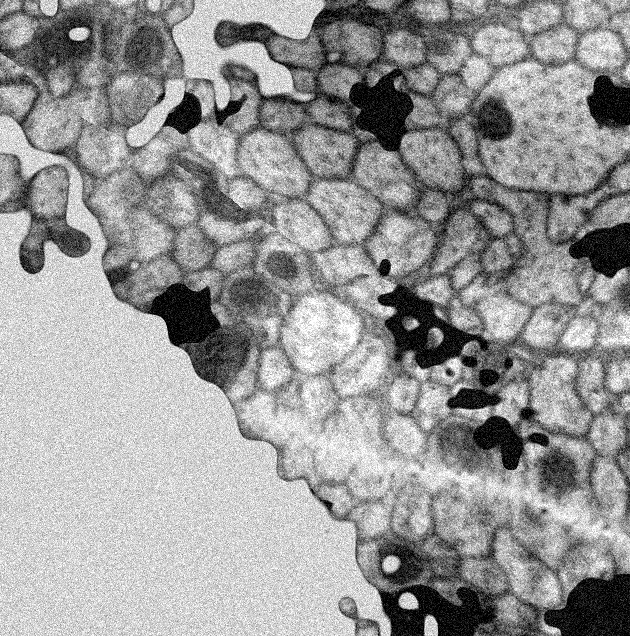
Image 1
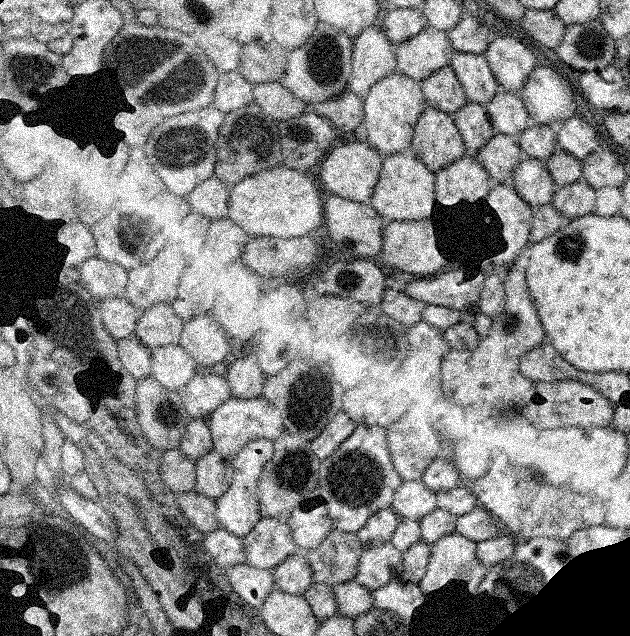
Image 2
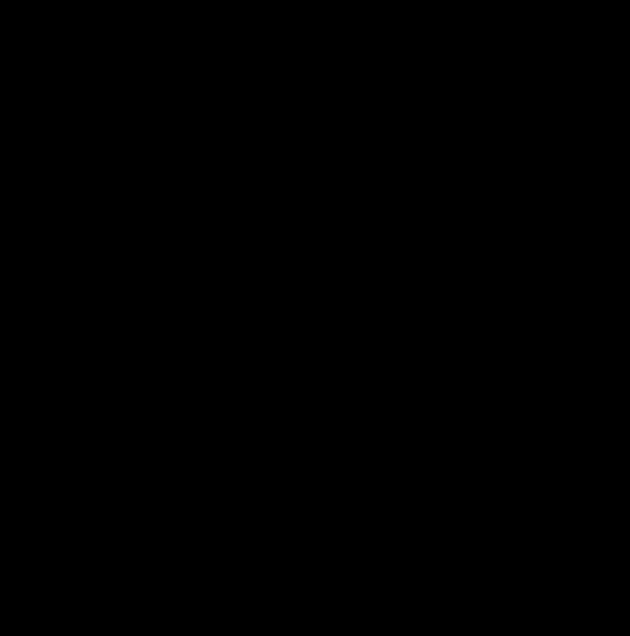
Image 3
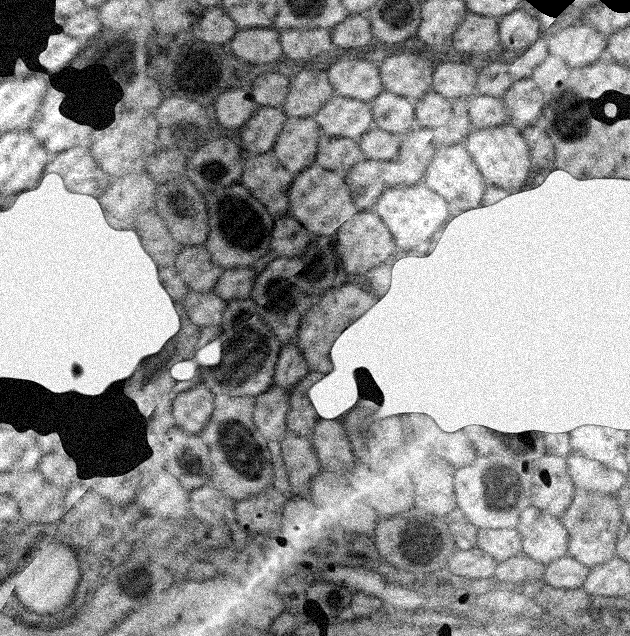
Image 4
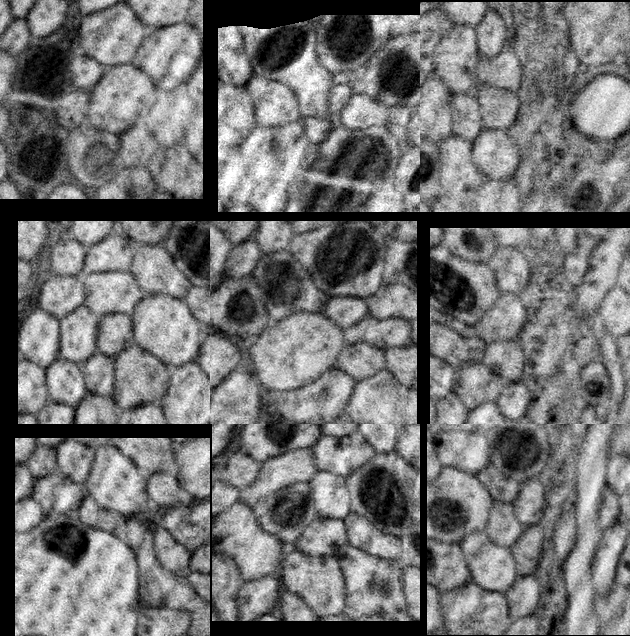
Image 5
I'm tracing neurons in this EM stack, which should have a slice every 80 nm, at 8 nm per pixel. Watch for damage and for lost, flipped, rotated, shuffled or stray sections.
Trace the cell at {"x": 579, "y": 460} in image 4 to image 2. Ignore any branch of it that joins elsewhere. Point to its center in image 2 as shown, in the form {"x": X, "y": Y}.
{"x": 311, "y": 525}

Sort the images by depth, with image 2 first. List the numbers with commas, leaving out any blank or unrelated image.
2, 1, 5, 4

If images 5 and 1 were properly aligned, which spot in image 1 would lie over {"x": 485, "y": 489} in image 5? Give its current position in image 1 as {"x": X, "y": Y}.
{"x": 449, "y": 545}

